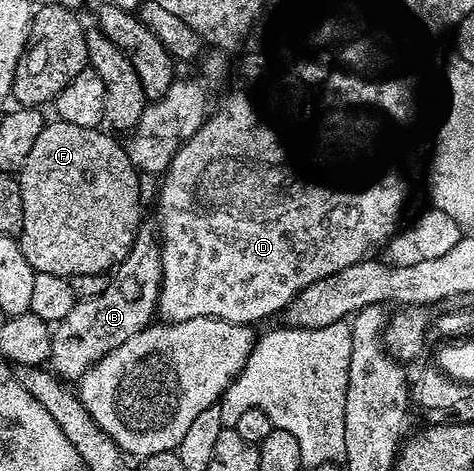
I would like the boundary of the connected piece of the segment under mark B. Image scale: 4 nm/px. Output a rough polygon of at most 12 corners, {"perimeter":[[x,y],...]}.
{"perimeter":[[140,226],[97,297],[54,324],[49,367],[82,379],[152,326],[163,284]]}

